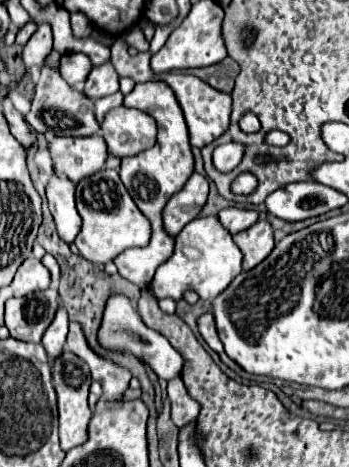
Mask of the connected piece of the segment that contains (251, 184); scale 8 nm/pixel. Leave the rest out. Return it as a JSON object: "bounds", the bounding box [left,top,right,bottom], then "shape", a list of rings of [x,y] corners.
{"bounds":[235,174,255,194],"shape":[[[241,174],[235,180],[235,192],[237,194],[249,194],[251,190],[255,190],[255,180],[249,174]]]}

